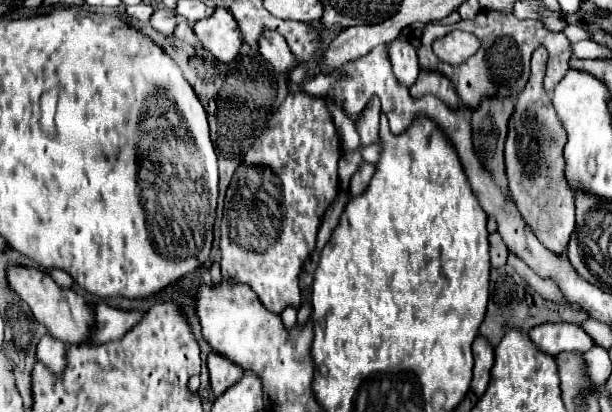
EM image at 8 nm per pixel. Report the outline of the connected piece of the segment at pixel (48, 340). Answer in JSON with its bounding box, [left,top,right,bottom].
[37,334,67,376]

